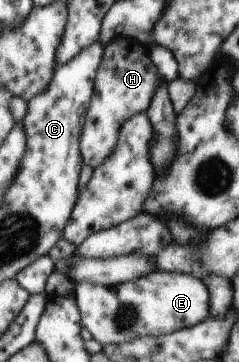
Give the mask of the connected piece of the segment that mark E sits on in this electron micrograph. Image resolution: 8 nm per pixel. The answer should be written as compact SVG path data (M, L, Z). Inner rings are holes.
M155 271L135 281L109 286L79 283L75 285L74 293L83 330L103 346L183 331L210 316L209 291L203 281L177 271Z

